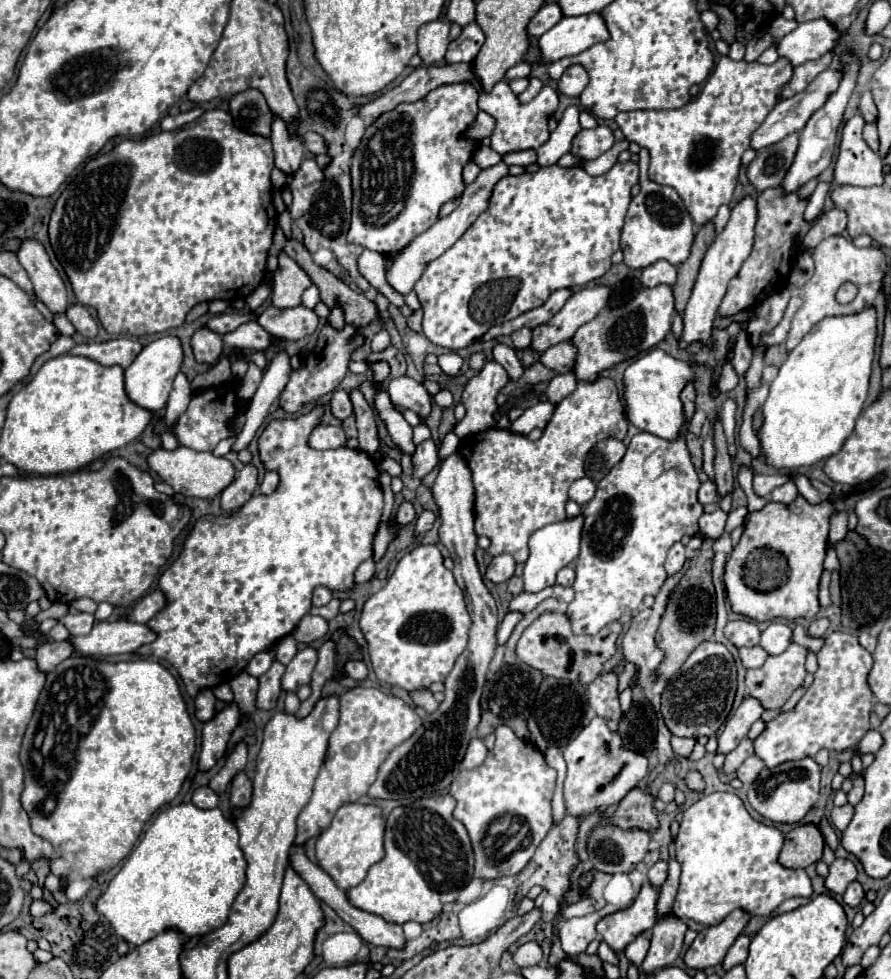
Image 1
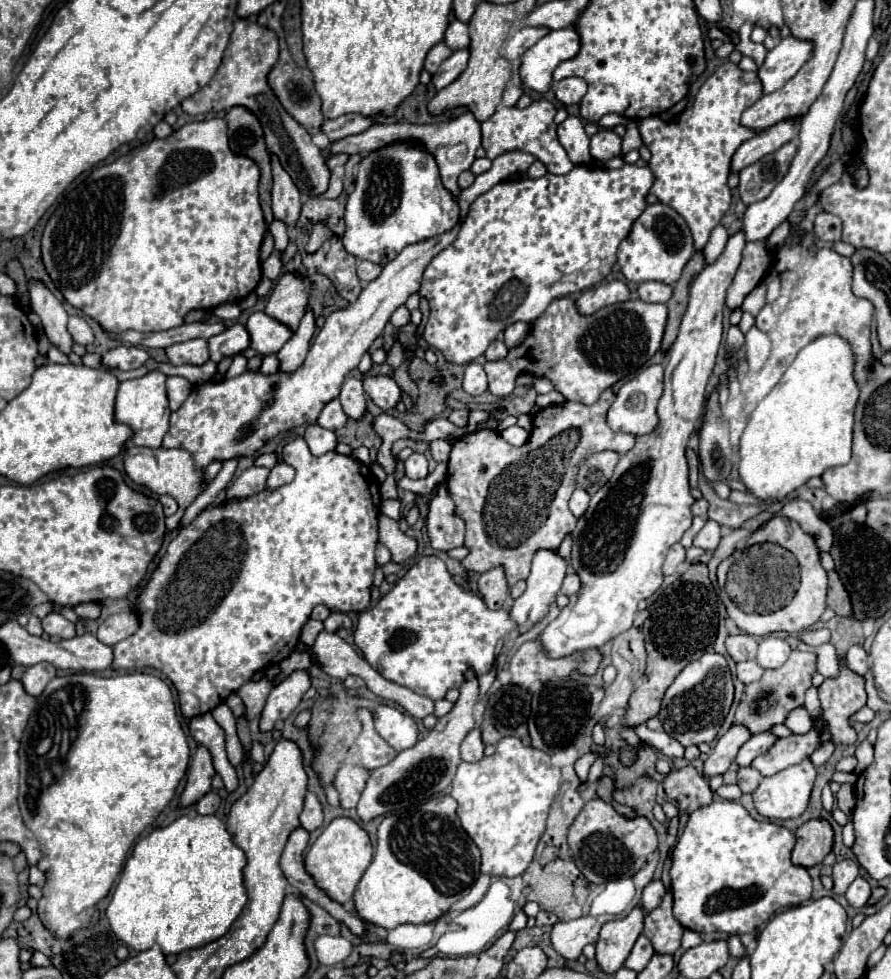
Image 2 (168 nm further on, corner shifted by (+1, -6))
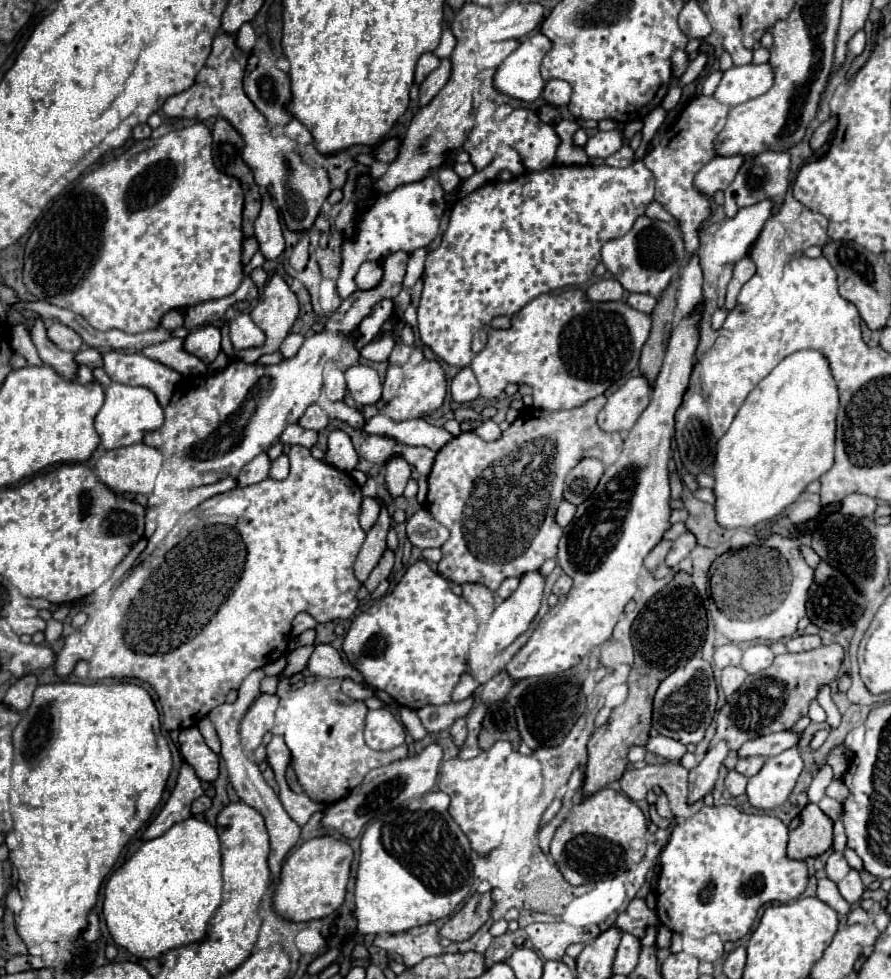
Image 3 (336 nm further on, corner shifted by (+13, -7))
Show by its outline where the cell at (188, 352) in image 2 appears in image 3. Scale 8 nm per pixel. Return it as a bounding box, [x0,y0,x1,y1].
[141,338,207,376]

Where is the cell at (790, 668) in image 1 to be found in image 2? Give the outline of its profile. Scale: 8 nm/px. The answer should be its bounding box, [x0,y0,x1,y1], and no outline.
[735,649,817,735]

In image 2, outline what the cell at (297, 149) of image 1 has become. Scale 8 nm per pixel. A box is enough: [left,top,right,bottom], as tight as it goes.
[271,155,301,225]

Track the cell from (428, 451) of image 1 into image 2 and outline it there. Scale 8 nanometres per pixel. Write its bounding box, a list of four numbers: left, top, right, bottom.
[405,453,429,479]

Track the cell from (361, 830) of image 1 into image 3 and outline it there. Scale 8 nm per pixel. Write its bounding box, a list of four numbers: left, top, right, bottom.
[275,834,351,922]

